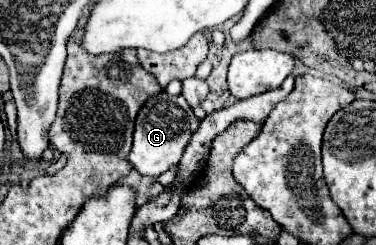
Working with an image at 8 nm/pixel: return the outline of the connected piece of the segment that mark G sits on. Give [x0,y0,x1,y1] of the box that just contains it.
[128,91,200,177]

